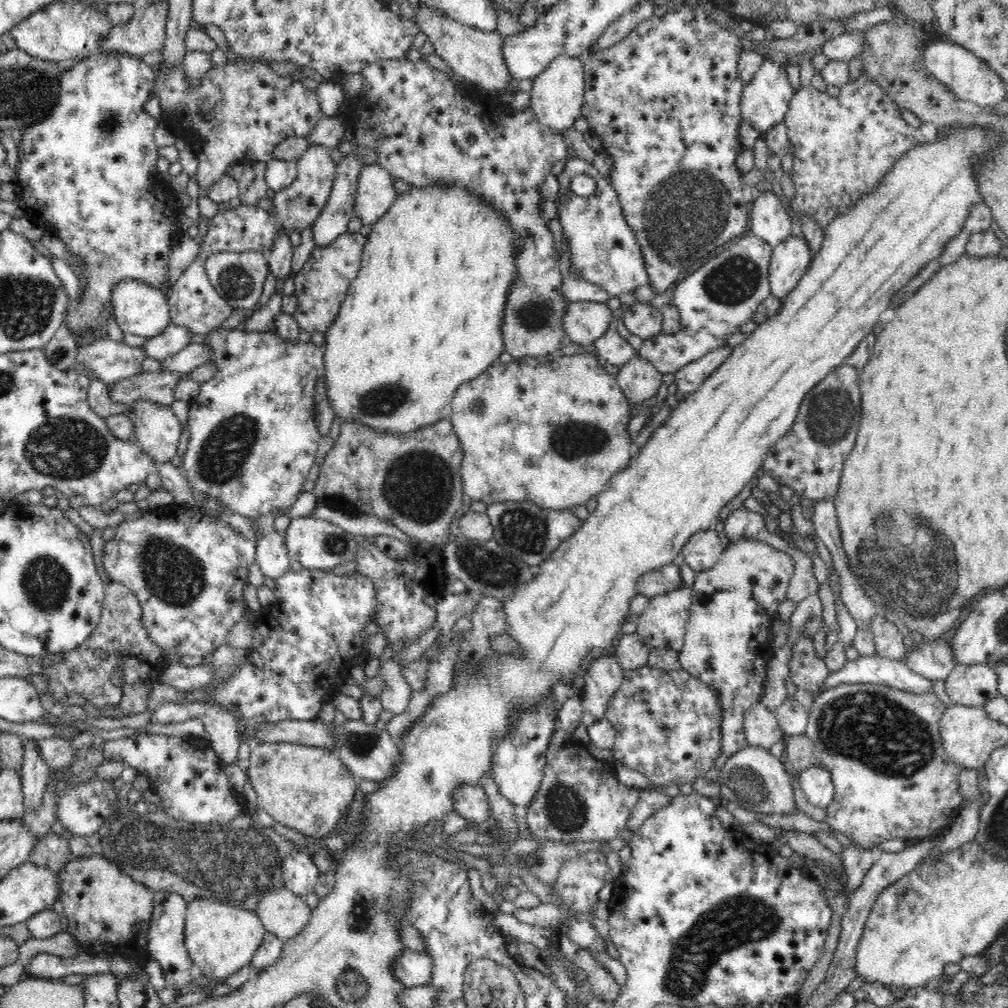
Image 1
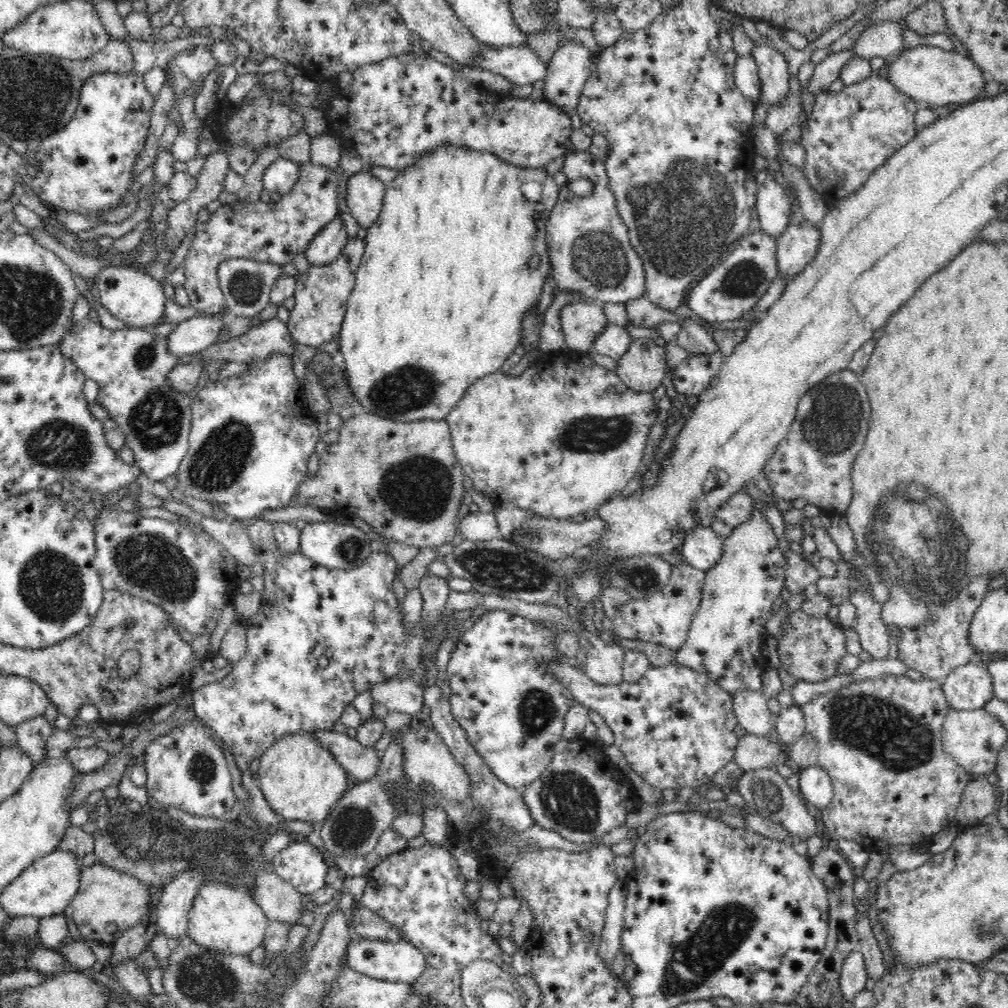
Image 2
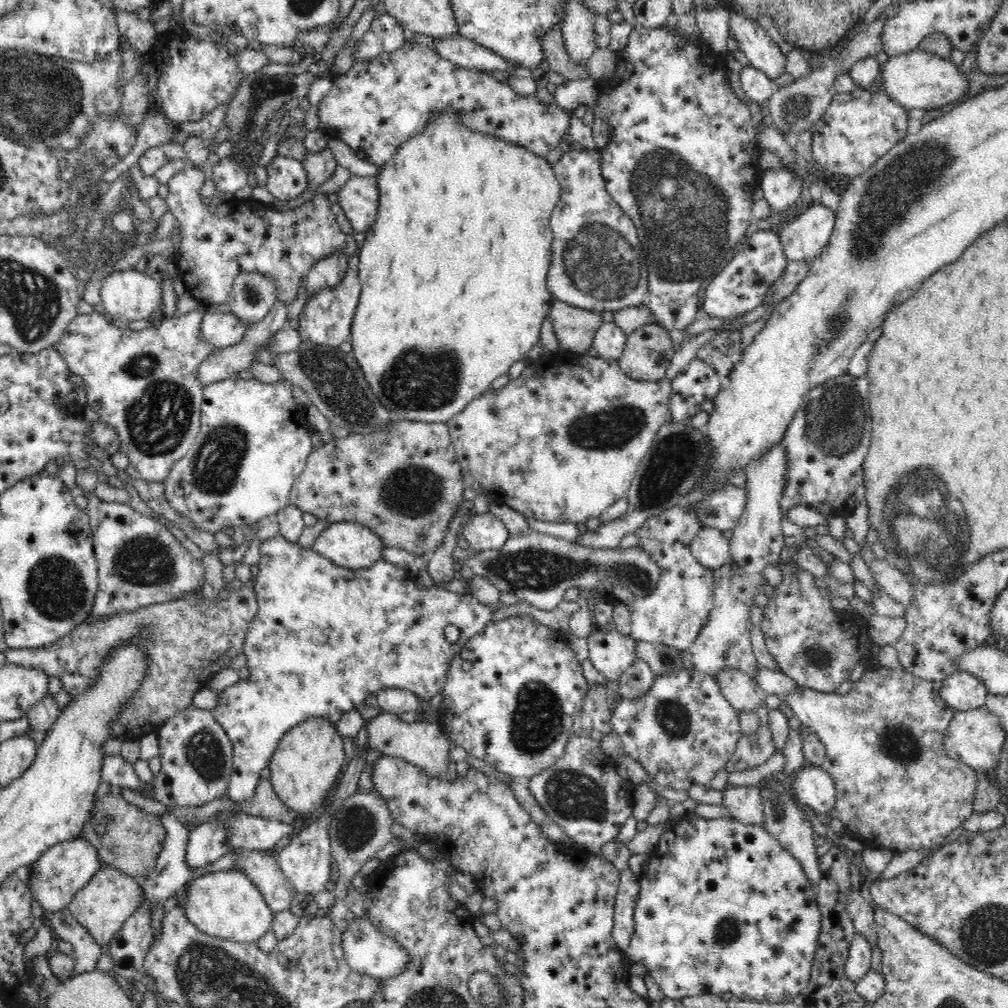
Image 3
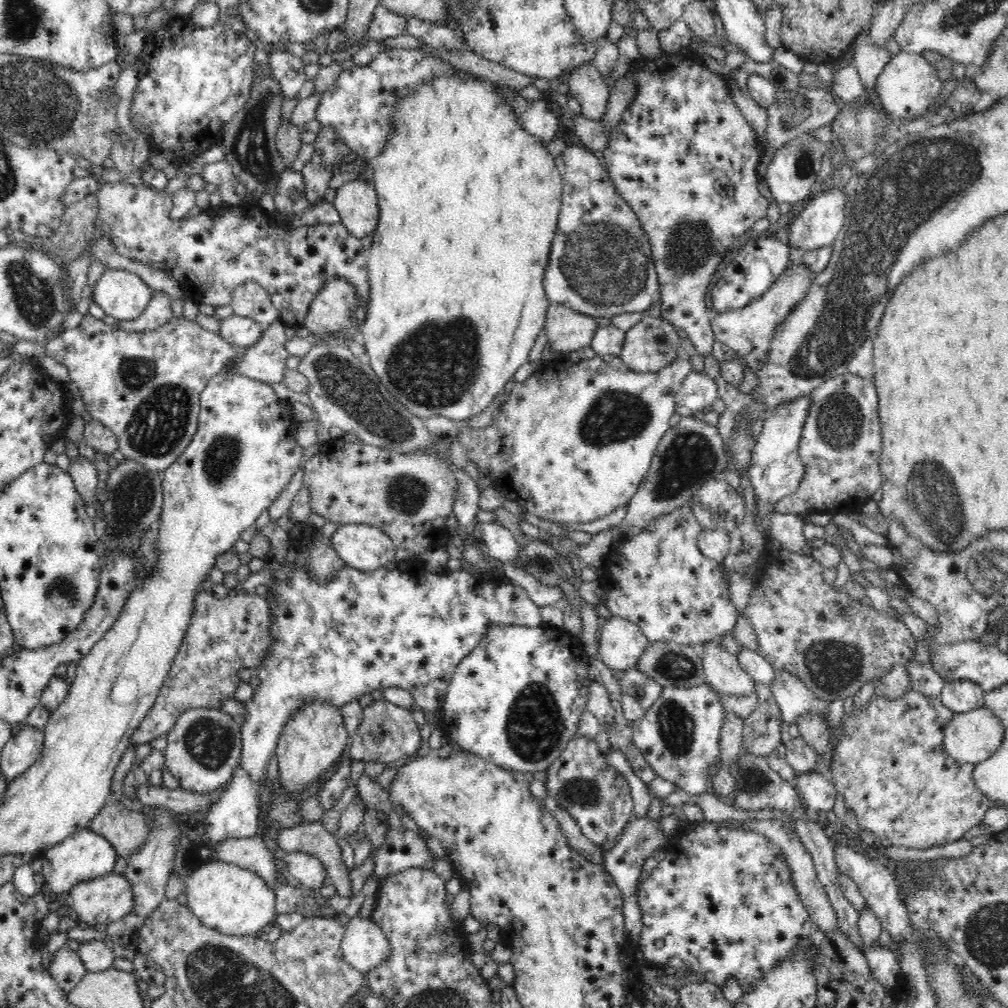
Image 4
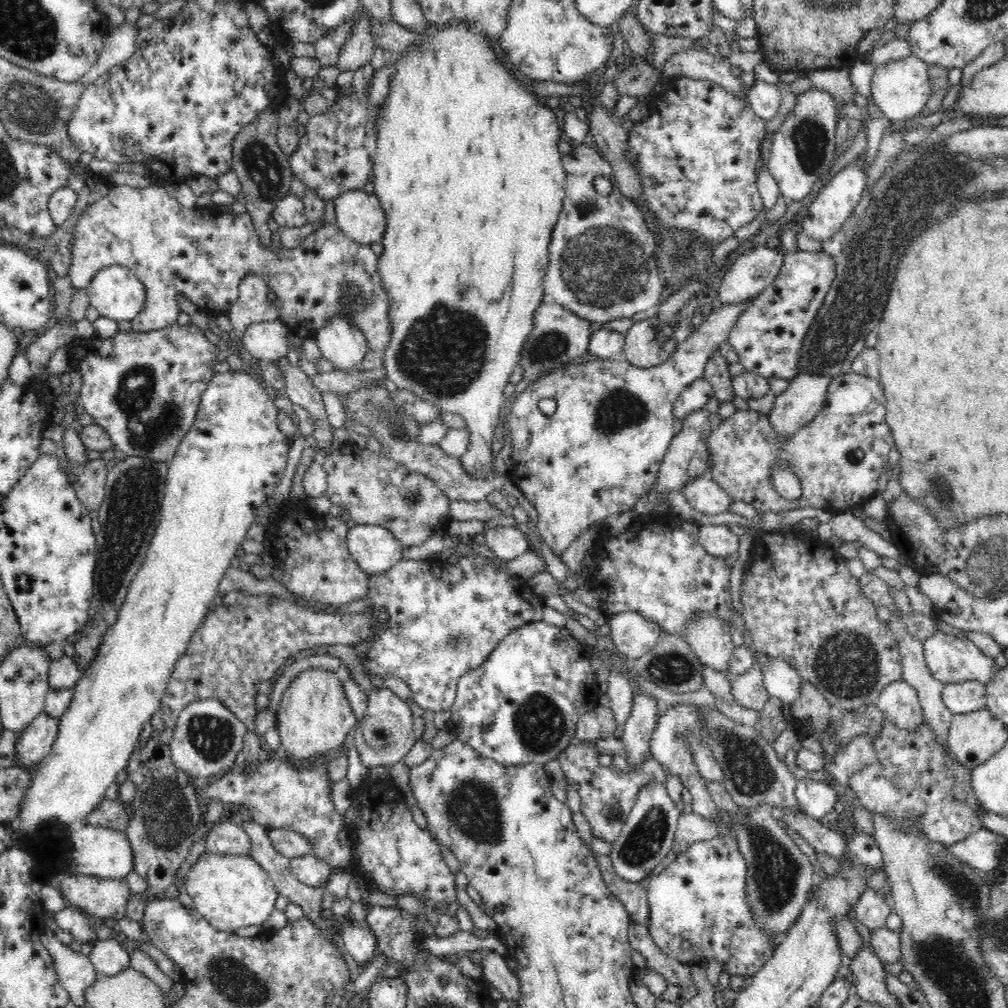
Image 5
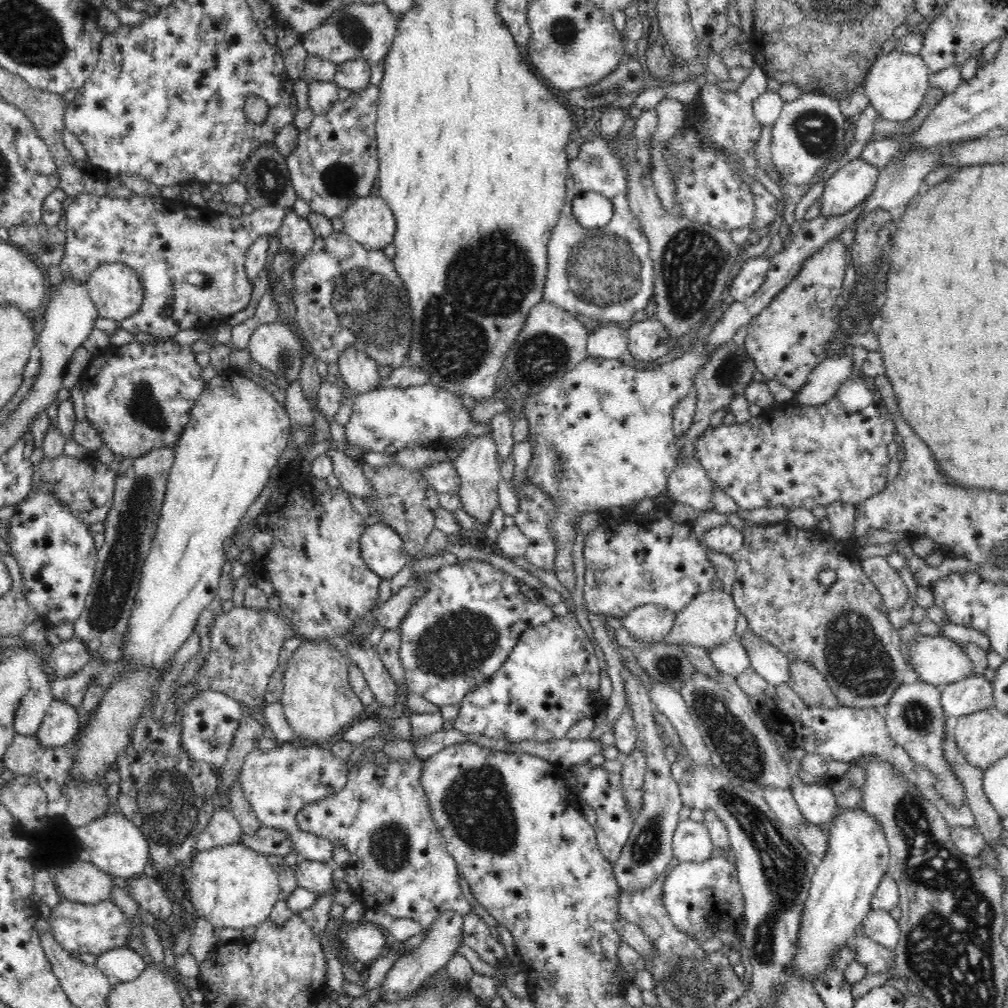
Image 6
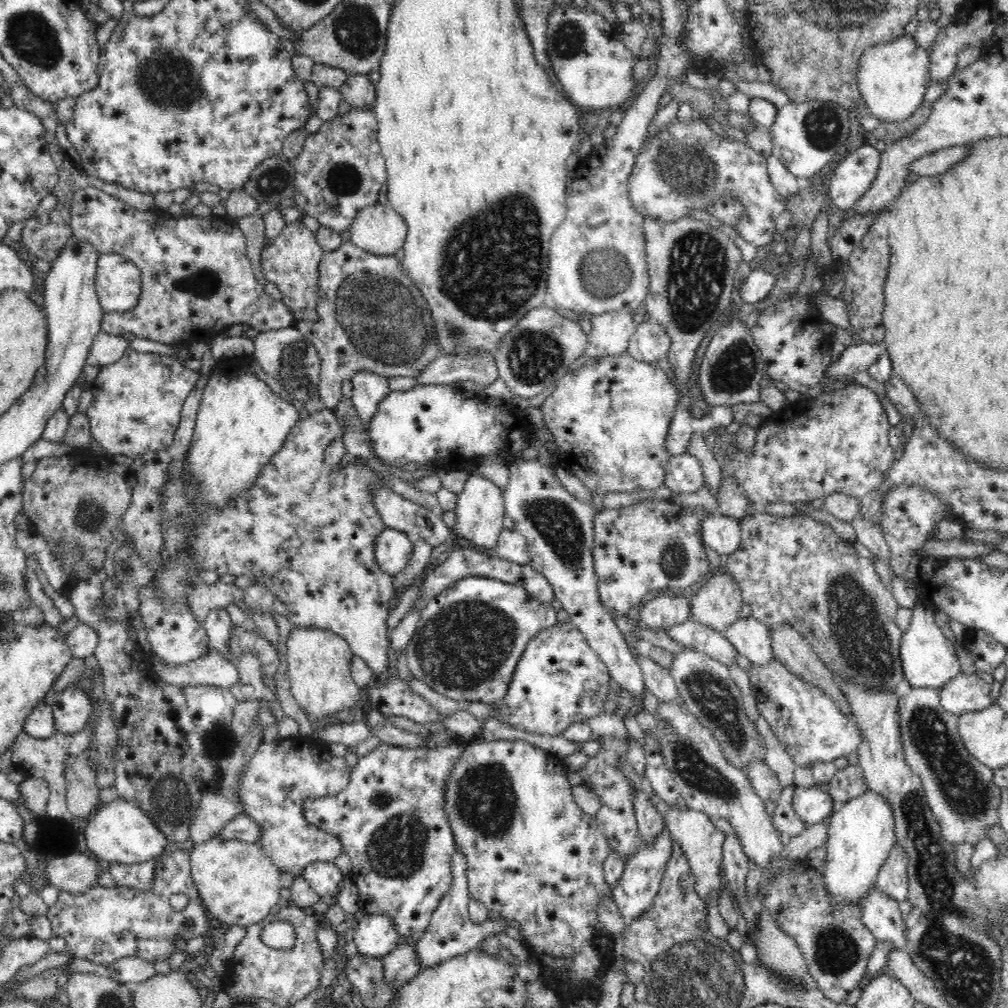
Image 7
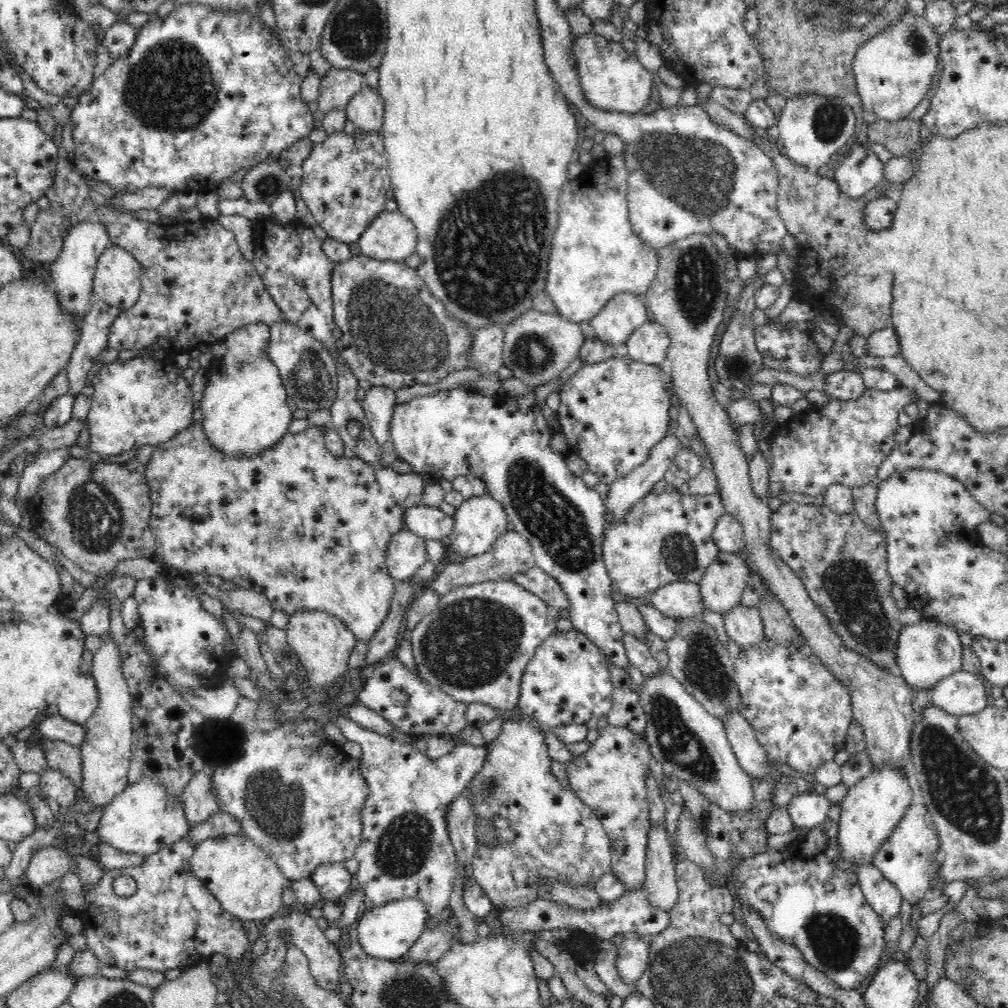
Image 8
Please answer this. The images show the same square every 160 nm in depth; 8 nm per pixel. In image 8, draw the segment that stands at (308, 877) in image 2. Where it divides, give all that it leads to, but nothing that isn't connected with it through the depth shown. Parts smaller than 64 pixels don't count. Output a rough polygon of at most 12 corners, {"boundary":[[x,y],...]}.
{"boundary":[[345,861],[320,865],[310,877],[323,902],[341,902],[355,884]]}

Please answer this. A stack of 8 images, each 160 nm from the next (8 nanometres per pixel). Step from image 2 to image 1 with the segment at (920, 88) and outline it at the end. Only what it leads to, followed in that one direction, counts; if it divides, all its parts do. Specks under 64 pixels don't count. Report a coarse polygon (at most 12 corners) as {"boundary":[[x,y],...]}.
{"boundary":[[942,41],[922,69],[960,100],[991,108],[1004,81],[970,49]]}

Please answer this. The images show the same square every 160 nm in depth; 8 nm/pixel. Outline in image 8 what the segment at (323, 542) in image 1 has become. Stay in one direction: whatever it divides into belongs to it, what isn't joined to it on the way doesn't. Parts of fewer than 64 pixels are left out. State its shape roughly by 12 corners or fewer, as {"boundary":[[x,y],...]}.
{"boundary":[[400,530],[385,564],[396,581],[410,579],[428,560],[423,538]]}

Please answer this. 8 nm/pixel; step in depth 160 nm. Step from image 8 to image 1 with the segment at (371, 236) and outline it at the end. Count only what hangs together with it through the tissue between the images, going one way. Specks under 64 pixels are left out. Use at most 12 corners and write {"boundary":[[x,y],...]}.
{"boundary":[[379,164],[360,172],[354,210],[364,225],[394,205],[392,178]]}

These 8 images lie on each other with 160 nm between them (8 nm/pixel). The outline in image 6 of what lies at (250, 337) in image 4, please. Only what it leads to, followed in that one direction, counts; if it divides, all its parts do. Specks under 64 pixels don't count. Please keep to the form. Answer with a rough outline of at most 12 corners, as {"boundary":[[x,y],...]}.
{"boundary":[[278,320],[257,326],[248,344],[258,365],[300,380],[303,347]]}

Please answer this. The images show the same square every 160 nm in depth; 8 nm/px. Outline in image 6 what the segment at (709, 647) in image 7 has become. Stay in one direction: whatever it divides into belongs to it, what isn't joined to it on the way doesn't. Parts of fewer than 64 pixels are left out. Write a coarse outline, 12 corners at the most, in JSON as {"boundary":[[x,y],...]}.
{"boundary":[[736,635],[710,653],[720,673],[734,678],[751,667]]}

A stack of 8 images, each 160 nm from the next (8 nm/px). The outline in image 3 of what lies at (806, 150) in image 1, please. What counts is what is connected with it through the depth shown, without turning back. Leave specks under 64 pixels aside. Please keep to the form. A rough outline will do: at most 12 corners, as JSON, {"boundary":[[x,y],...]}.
{"boundary":[[883,88],[837,92],[809,159],[851,181],[905,138]]}

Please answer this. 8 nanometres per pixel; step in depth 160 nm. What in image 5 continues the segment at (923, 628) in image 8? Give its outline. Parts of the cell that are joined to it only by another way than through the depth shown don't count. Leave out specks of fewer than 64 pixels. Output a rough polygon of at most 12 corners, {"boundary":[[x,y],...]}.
{"boundary":[[936,631],[925,661],[945,686],[987,686],[999,671],[967,638]]}

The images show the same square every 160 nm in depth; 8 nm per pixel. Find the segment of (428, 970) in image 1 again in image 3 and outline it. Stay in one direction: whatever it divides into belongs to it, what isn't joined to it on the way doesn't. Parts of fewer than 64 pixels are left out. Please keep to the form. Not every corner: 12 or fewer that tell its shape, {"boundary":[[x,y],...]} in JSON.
{"boundary":[[354,918],[342,948],[356,973],[386,980],[410,955],[369,918]]}

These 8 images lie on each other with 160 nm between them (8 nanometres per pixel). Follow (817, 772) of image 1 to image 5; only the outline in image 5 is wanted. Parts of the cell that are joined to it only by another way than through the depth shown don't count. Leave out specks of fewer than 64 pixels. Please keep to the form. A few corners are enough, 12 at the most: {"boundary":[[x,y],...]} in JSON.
{"boundary":[[799,779],[802,812],[819,820],[835,810],[841,791],[825,781]]}

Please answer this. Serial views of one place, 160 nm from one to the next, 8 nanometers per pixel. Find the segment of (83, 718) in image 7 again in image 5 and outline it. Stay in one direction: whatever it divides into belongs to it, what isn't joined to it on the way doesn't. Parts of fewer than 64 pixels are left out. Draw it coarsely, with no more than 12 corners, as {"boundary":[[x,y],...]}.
{"boundary":[[42,712],[16,737],[17,759],[40,763],[60,732],[60,718]]}

